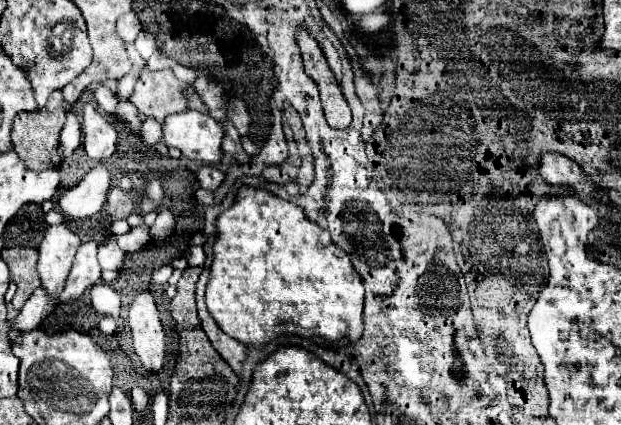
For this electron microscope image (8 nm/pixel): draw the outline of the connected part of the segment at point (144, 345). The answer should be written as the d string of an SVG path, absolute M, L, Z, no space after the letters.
M148 290L140 292L130 304L130 328L134 352L148 372L158 372L166 354L164 328L158 318L156 302Z

